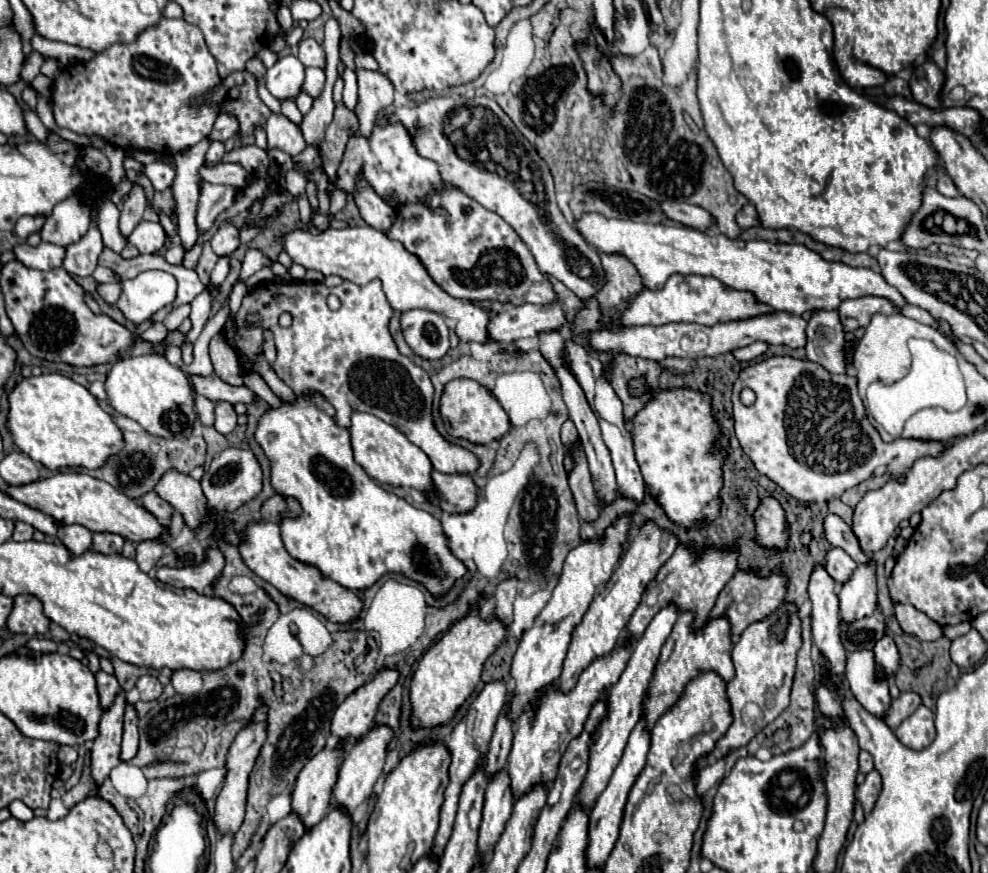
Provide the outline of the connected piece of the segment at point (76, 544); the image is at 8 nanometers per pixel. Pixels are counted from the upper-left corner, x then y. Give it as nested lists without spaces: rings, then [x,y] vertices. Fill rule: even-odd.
[[[60,525],[58,539],[76,555],[92,547],[92,533],[84,525]]]

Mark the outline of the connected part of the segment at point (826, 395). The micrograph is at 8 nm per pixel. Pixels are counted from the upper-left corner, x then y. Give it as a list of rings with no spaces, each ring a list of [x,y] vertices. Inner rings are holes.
[[[770,357],[766,361],[758,361],[746,369],[742,369],[738,381],[732,391],[734,403],[734,427],[736,437],[744,449],[744,453],[752,459],[756,469],[776,481],[786,493],[800,501],[830,501],[832,497],[840,497],[846,489],[858,485],[860,481],[890,473],[896,479],[902,479],[904,473],[912,467],[912,463],[924,455],[936,455],[944,449],[944,443],[934,441],[892,441],[884,443],[878,431],[866,421],[866,411],[862,399],[856,391],[856,377],[852,375],[830,375],[824,367],[802,361],[794,357]],[[750,387],[756,393],[754,405],[746,407],[740,401],[740,391]]]

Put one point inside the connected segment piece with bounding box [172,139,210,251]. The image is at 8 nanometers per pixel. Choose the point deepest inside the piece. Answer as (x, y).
(185, 188)

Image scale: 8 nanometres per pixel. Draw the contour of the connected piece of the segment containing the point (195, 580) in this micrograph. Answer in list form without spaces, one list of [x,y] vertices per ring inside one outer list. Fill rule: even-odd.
[[[208,547],[206,557],[200,565],[184,567],[160,567],[158,579],[174,587],[190,587],[196,593],[204,593],[206,587],[212,587],[224,569],[224,553],[218,547]]]

